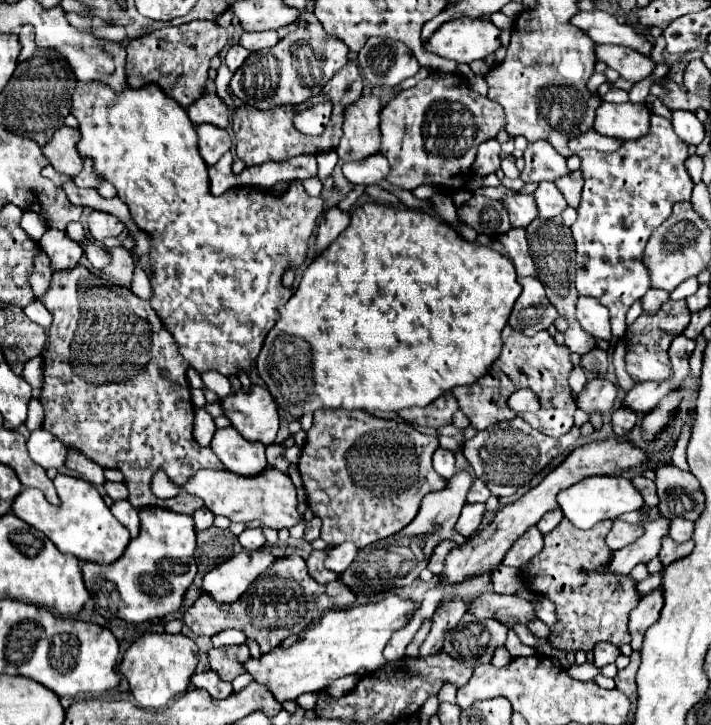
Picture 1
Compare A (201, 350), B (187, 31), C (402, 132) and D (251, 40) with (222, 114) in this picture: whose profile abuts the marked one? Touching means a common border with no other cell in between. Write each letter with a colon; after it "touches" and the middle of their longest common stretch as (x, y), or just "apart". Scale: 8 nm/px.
A: touches (189, 117)
B: touches (196, 99)
C: apart
D: apart

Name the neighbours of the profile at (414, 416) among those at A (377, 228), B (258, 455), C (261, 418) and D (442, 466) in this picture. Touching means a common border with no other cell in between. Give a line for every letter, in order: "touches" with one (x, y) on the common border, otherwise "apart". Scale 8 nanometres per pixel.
A: touches (426, 404)
B: apart
C: apart
D: apart

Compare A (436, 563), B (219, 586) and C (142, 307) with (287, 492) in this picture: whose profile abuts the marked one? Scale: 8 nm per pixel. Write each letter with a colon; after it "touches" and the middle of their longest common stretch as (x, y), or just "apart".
A: apart
B: apart
C: touches (193, 474)

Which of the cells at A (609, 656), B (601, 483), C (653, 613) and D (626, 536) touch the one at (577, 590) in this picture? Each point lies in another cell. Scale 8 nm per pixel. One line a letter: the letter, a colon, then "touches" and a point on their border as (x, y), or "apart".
A: touches (606, 642)
B: touches (582, 528)
C: touches (628, 621)
D: touches (604, 538)

